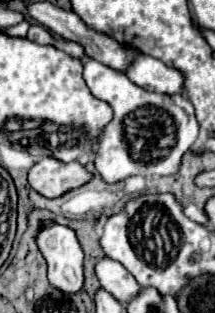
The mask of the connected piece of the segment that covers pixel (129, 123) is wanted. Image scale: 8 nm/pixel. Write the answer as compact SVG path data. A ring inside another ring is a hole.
M40 24L31 25L26 38L41 45L52 44L63 50L67 56L79 58L83 62L83 78L91 94L99 100L105 100L111 106L113 118L101 130L93 148L95 170L107 184L121 182L129 176L159 178L159 176L169 176L169 174L179 172L183 154L193 148L199 134L199 124L195 120L193 106L183 94L147 92L135 86L123 72L111 70L109 66L103 66L101 62L87 56L81 44L71 42L71 40L55 39L47 28ZM135 122L141 122L141 124L135 124Z

